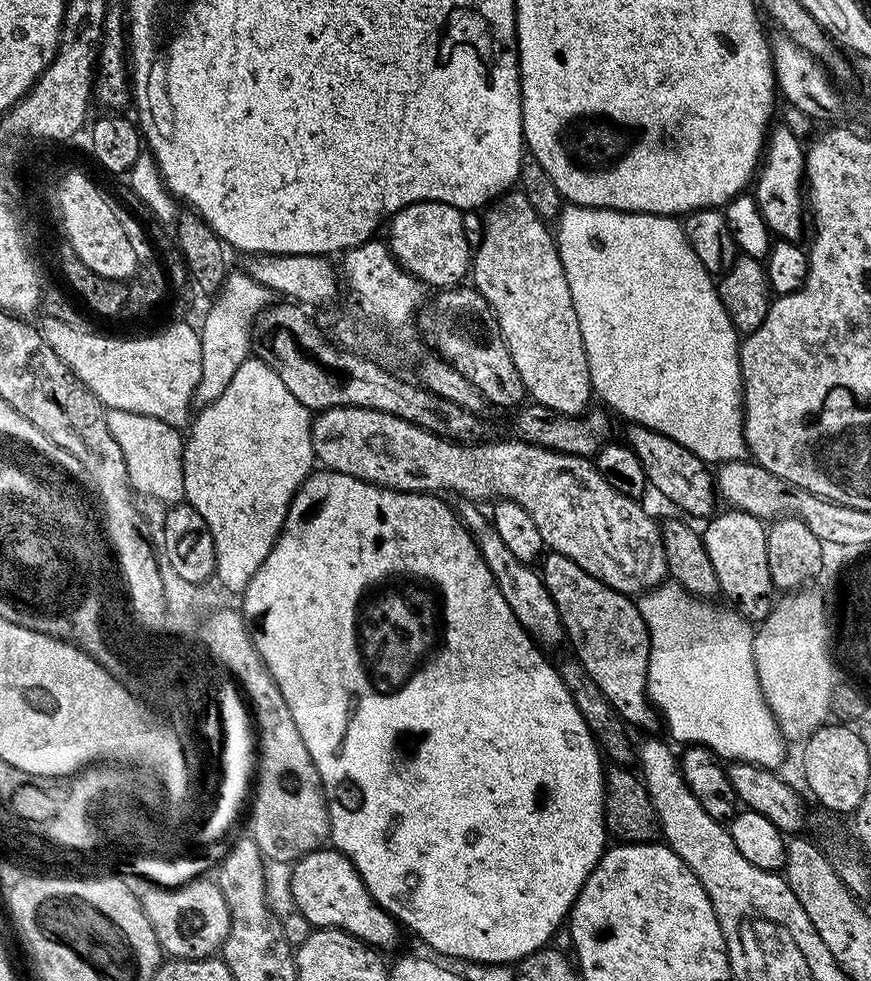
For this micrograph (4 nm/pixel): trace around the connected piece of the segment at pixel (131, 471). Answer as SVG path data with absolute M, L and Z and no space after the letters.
M109 409L106 420L110 434L122 449L133 491L143 497L160 499L165 504L179 503L185 492L184 438L181 431L154 417L118 409Z

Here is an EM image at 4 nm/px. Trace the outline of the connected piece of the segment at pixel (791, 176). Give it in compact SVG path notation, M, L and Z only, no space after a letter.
M776 127L769 131L762 163L754 177L754 197L771 235L796 242L801 239L799 236L803 234L804 228L806 232L806 148L802 140L786 127Z

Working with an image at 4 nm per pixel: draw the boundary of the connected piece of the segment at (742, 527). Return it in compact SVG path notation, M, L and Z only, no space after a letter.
M724 510L721 516L713 515L706 525L708 529L703 529L702 532L706 554L710 554L714 574L718 574L723 599L728 599L729 601L725 601L745 620L749 622L765 620L774 603L770 562L766 562L768 533L765 521L745 512Z

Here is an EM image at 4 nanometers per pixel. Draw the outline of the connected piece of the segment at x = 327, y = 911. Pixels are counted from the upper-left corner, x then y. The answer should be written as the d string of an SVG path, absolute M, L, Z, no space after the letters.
M325 846L317 852L306 854L291 865L290 871L295 911L304 915L313 929L340 928L364 943L381 949L395 942L398 931L396 921L386 909L377 906L350 858L337 852L335 847Z

